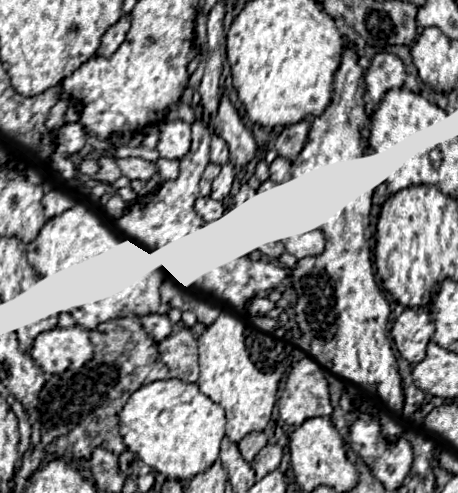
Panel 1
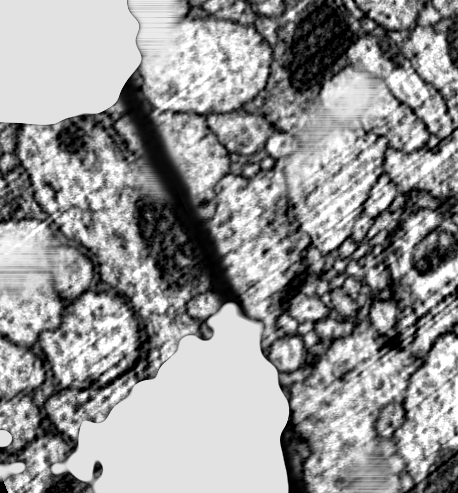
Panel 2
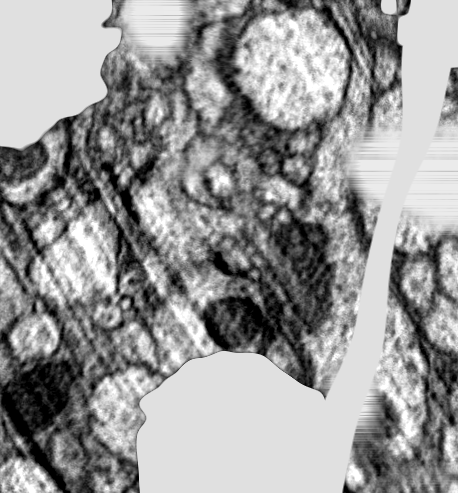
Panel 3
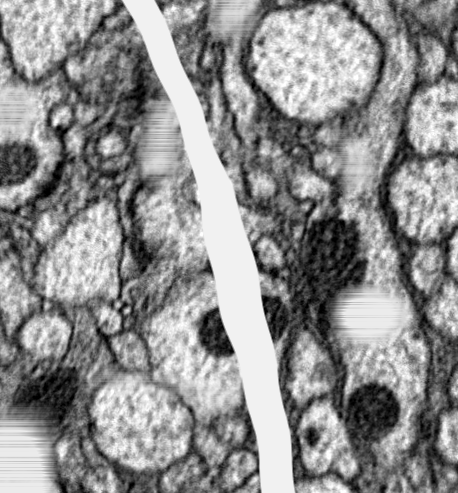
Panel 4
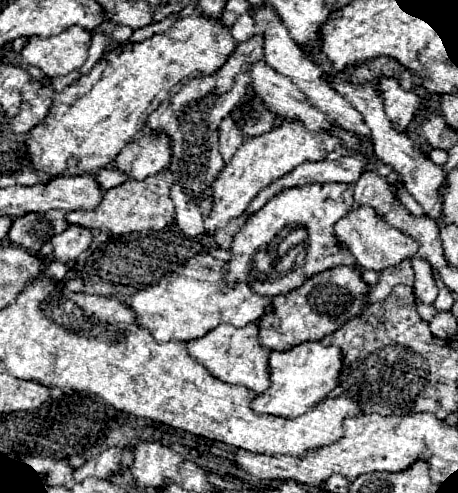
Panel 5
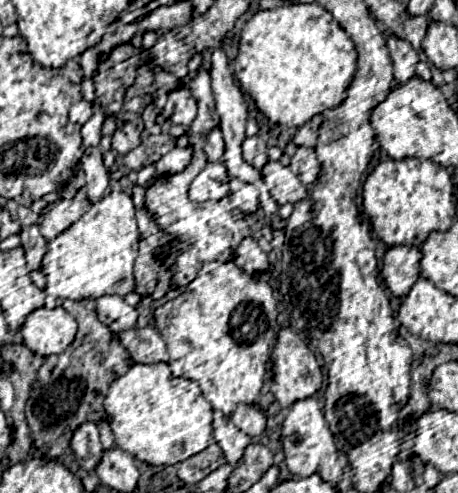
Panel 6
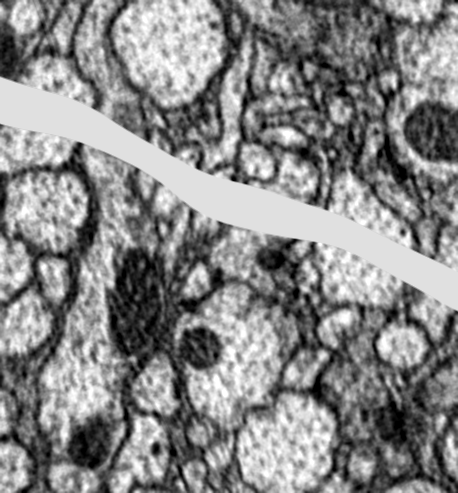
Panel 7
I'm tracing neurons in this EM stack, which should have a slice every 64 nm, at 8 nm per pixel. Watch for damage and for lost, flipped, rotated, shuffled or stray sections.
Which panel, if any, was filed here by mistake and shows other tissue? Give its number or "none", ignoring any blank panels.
5

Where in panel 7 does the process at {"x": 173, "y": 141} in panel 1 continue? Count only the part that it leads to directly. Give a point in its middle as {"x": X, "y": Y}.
{"x": 286, "y": 78}

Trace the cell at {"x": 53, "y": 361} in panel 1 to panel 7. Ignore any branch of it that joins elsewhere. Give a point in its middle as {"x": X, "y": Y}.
{"x": 405, "y": 346}

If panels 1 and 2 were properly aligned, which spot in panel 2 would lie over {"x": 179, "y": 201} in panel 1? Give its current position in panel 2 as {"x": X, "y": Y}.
{"x": 255, "y": 297}

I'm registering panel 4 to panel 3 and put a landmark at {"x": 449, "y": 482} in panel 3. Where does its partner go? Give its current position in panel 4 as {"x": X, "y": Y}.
{"x": 445, "y": 472}

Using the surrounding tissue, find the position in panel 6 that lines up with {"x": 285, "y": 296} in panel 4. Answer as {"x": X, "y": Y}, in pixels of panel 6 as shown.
{"x": 269, "y": 300}

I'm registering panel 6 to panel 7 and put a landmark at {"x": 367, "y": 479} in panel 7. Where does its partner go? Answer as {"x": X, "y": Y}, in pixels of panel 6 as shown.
{"x": 80, "y": 452}

